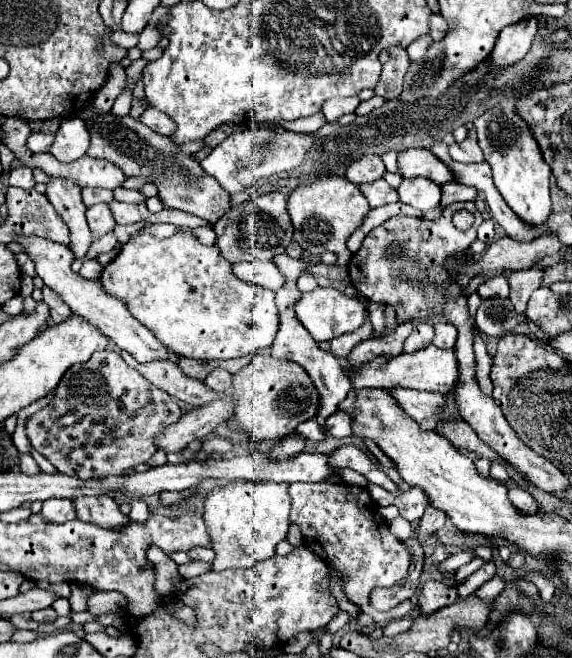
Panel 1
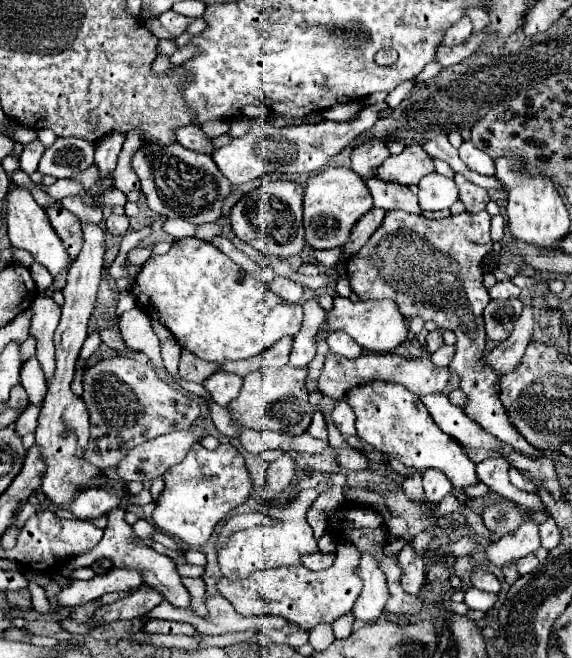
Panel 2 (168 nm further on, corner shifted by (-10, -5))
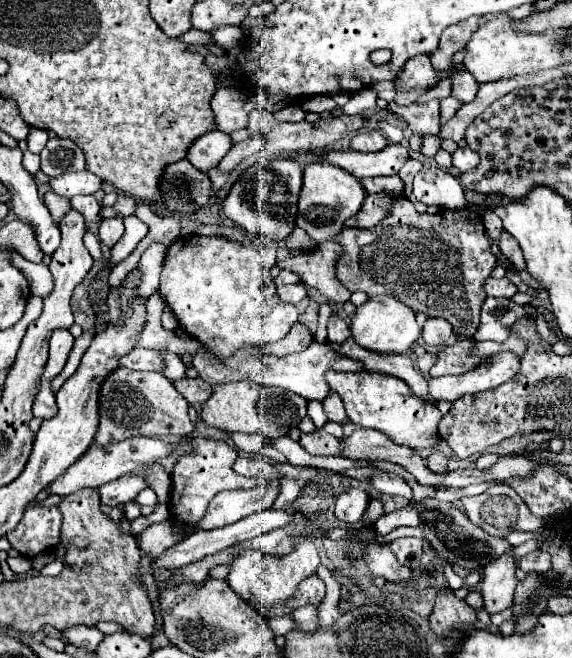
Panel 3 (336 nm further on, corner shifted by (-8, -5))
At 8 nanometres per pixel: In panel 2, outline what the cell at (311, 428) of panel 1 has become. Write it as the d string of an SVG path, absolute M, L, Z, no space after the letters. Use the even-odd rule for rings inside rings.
M316 412L314 414L314 420L312 420L312 424L308 426L308 430L306 430L310 436L314 436L314 438L320 438L320 440L328 440L328 430L326 430L326 424L324 424L324 416L320 416L320 412Z

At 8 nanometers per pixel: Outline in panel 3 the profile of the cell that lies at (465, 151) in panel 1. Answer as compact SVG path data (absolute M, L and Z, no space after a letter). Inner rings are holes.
M458 148L452 154L452 166L456 166L460 172L468 172L470 168L478 166L478 154L470 148Z

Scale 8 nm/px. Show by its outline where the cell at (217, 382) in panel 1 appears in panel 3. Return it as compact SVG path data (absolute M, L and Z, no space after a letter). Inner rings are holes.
M200 376L176 380L174 386L178 392L182 392L182 396L188 400L188 404L202 404L210 398L210 392L212 392L212 386L206 384Z

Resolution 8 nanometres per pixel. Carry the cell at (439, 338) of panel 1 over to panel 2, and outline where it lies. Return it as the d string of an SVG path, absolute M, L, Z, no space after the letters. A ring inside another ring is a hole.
M444 344L440 350L436 350L436 352L432 354L432 362L434 362L434 364L440 364L440 366L448 366L454 354L456 354L456 346Z

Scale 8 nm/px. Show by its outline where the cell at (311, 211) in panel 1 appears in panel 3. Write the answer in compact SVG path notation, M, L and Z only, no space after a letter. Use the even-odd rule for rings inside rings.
M314 162L304 168L304 182L298 200L298 214L296 224L308 232L308 236L316 242L326 242L336 236L342 228L346 218L354 216L366 198L366 190L362 188L360 180L348 174L342 168L336 168L326 162Z

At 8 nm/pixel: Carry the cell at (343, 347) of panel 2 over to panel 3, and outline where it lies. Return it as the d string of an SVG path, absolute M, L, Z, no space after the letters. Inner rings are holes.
M332 314L328 318L328 342L344 342L346 338L350 338L348 324L338 314Z

